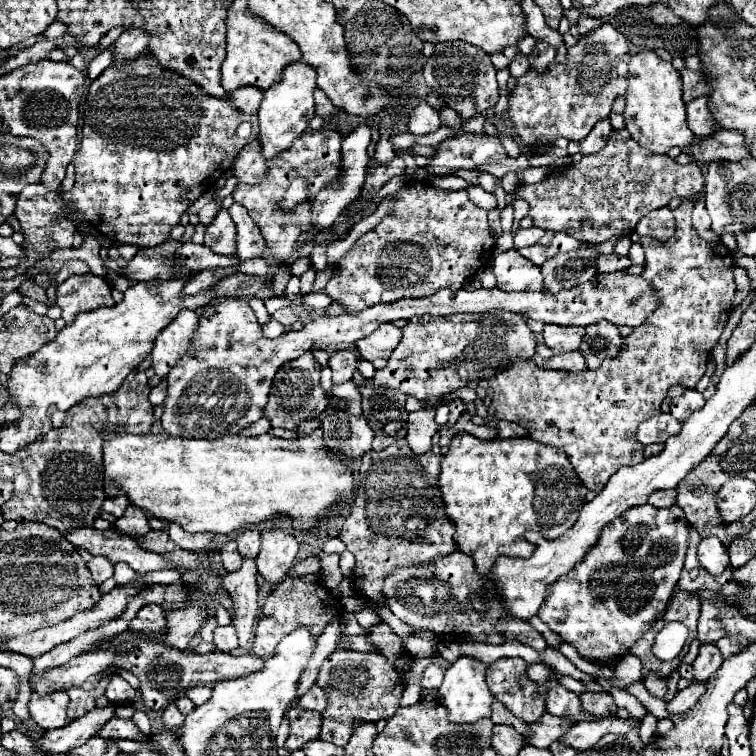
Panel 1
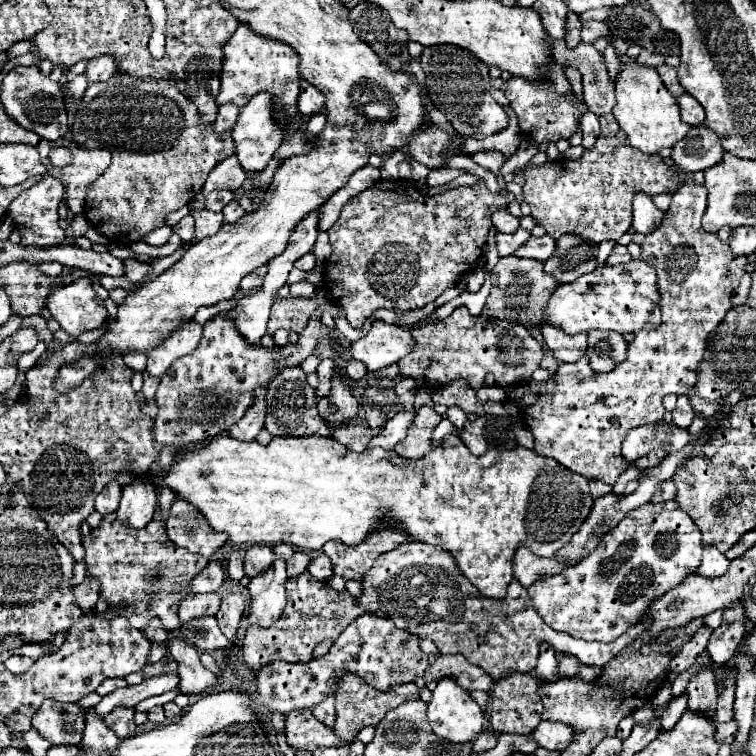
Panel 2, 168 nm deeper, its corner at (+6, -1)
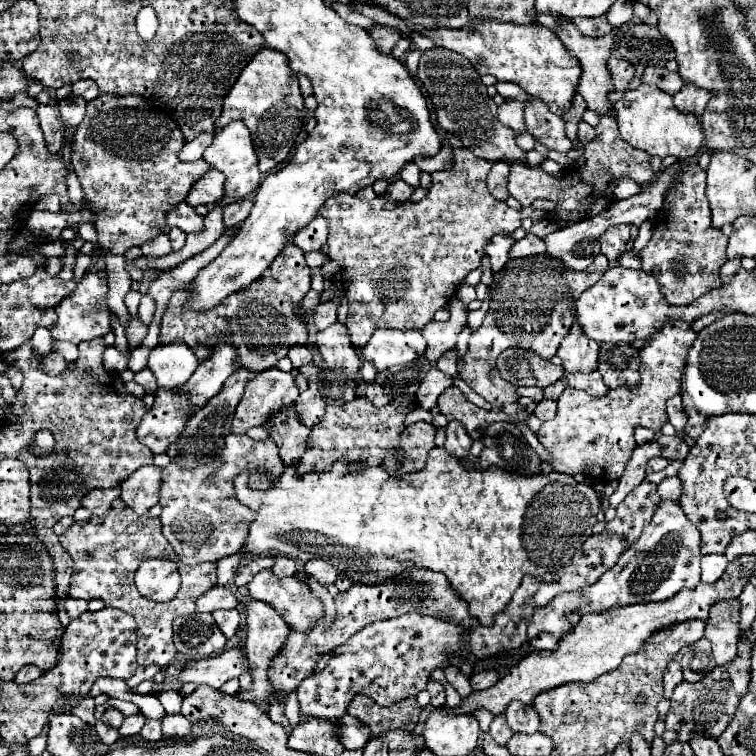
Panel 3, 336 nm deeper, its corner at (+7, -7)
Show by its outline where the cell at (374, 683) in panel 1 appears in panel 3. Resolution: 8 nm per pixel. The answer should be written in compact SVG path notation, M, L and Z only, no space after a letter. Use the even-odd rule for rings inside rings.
M355 697L349 703L347 711L359 721L367 723L373 735L377 735L377 733L385 733L387 729L391 731L393 729L405 729L405 731L415 729L421 707L415 697L409 697L393 707L381 707L371 697Z

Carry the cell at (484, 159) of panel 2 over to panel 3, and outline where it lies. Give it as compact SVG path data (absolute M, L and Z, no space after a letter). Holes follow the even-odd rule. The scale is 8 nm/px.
M503 161L493 163L493 169L491 169L491 173L487 175L487 187L489 187L489 193L491 193L497 201L505 201L505 199L509 197L507 179L509 179L509 165L503 163Z

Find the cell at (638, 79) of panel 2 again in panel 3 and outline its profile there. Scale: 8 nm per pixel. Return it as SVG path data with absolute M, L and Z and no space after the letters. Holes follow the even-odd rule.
M639 85L635 91L627 91L621 101L615 103L615 113L617 113L617 123L619 123L619 133L621 137L633 145L635 149L645 151L647 155L655 157L679 157L679 159L691 159L695 157L705 141L701 123L695 115L685 115L681 113L673 97L655 85Z

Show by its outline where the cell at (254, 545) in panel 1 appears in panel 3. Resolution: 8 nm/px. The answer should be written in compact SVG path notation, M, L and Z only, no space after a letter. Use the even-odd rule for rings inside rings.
M271 569L261 571L253 577L253 581L247 585L249 593L253 599L259 601L267 601L277 613L281 613L281 617L285 619L285 623L295 629L295 631L309 631L315 627L315 623L325 615L325 607L321 603L321 599L311 591L311 587L307 583L301 583L297 577L287 577L287 579L277 579Z

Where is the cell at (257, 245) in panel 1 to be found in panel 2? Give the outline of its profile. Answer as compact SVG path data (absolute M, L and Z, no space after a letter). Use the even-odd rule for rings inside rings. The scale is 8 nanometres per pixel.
M230 201L226 207L224 207L224 221L226 223L234 223L238 221L242 215L244 215L244 209L238 205L238 201Z

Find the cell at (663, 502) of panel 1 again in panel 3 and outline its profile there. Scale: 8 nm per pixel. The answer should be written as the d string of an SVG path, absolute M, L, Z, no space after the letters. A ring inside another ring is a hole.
M675 475L675 477L667 477L667 479L663 479L663 481L659 483L659 495L661 495L663 499L679 501L681 489L683 489L683 485L681 485L681 479L679 479L677 475Z

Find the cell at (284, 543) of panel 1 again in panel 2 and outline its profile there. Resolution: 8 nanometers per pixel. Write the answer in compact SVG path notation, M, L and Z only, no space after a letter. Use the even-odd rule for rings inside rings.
M276 557L274 563L262 571L260 575L250 579L250 623L252 625L270 625L274 619L280 617L286 605L286 595L284 595L284 585L286 585L286 561L282 557Z

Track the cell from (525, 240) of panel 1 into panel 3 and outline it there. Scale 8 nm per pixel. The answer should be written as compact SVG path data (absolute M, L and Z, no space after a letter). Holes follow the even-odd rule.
M493 235L489 239L489 243L485 245L485 255L491 259L491 271L497 273L507 261L509 261L509 249L513 245L513 237L511 235Z

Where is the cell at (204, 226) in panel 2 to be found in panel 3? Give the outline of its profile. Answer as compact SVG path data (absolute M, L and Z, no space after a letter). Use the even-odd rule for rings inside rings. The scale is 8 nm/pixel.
M179 203L171 211L167 211L165 217L167 217L169 227L177 227L185 233L199 233L203 229L203 217L199 217L195 209L185 203Z

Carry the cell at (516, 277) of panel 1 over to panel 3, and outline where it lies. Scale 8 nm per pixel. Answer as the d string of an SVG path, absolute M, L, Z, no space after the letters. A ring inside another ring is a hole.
M549 253L531 255L525 259L511 259L505 269L495 273L493 283L489 285L489 313L485 315L481 327L471 335L467 353L457 359L457 371L459 377L475 389L485 401L491 403L491 409L479 409L471 405L467 399L455 397L451 391L439 397L439 409L449 421L459 421L467 429L467 433L473 439L481 439L489 425L497 421L509 421L509 423L525 423L529 413L525 407L519 405L517 387L505 381L501 377L495 377L495 359L497 355L507 347L523 347L537 353L541 359L551 359L561 339L569 333L573 321L575 321L575 301L577 297L595 285L601 275L609 269L609 263L605 255L595 256L593 265L589 265L585 271L573 271Z

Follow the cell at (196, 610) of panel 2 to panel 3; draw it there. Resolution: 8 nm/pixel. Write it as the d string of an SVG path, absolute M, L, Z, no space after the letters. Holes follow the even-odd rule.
M215 585L213 589L209 589L205 595L197 599L197 611L201 613L213 613L217 609L235 609L237 605L239 605L237 595L223 585L221 587Z

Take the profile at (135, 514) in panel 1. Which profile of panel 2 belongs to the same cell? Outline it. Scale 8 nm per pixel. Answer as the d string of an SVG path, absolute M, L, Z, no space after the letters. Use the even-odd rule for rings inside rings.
M136 479L134 483L122 489L120 505L116 511L118 521L128 523L134 529L142 529L152 521L156 503L158 503L156 487L148 481Z

